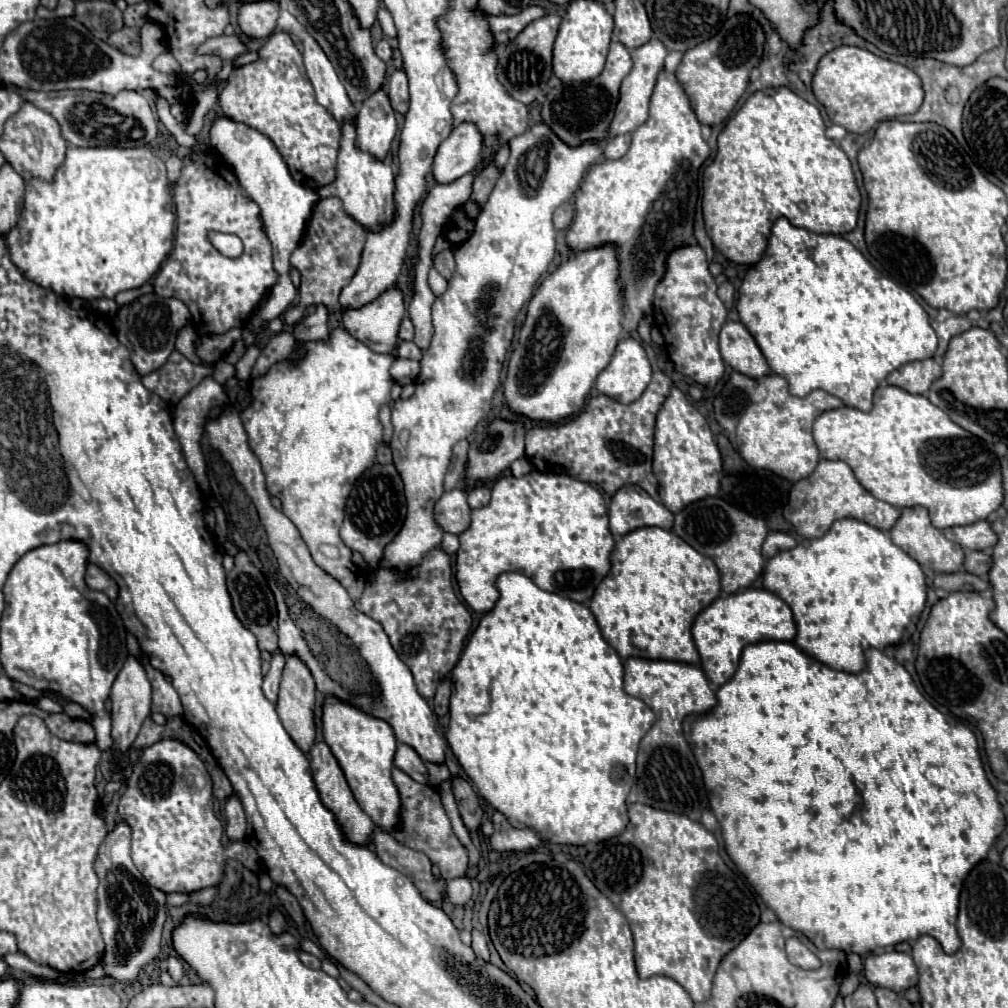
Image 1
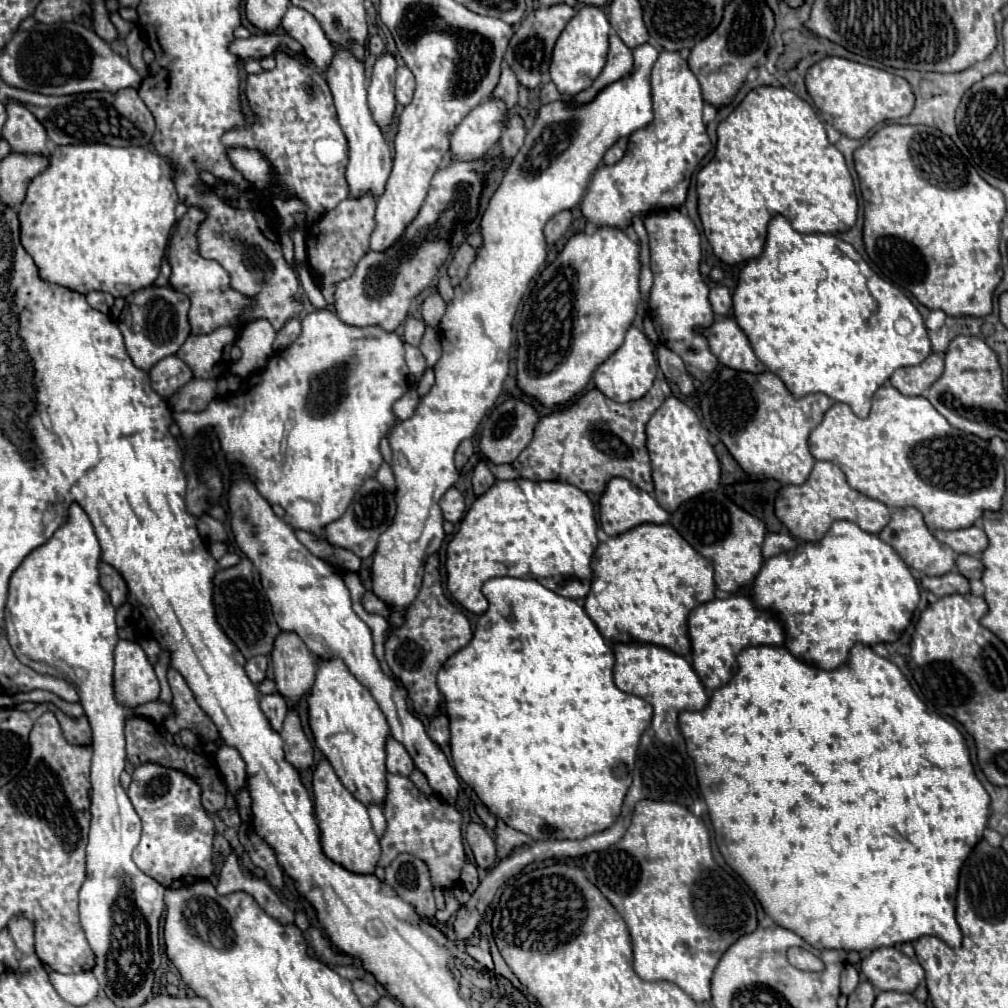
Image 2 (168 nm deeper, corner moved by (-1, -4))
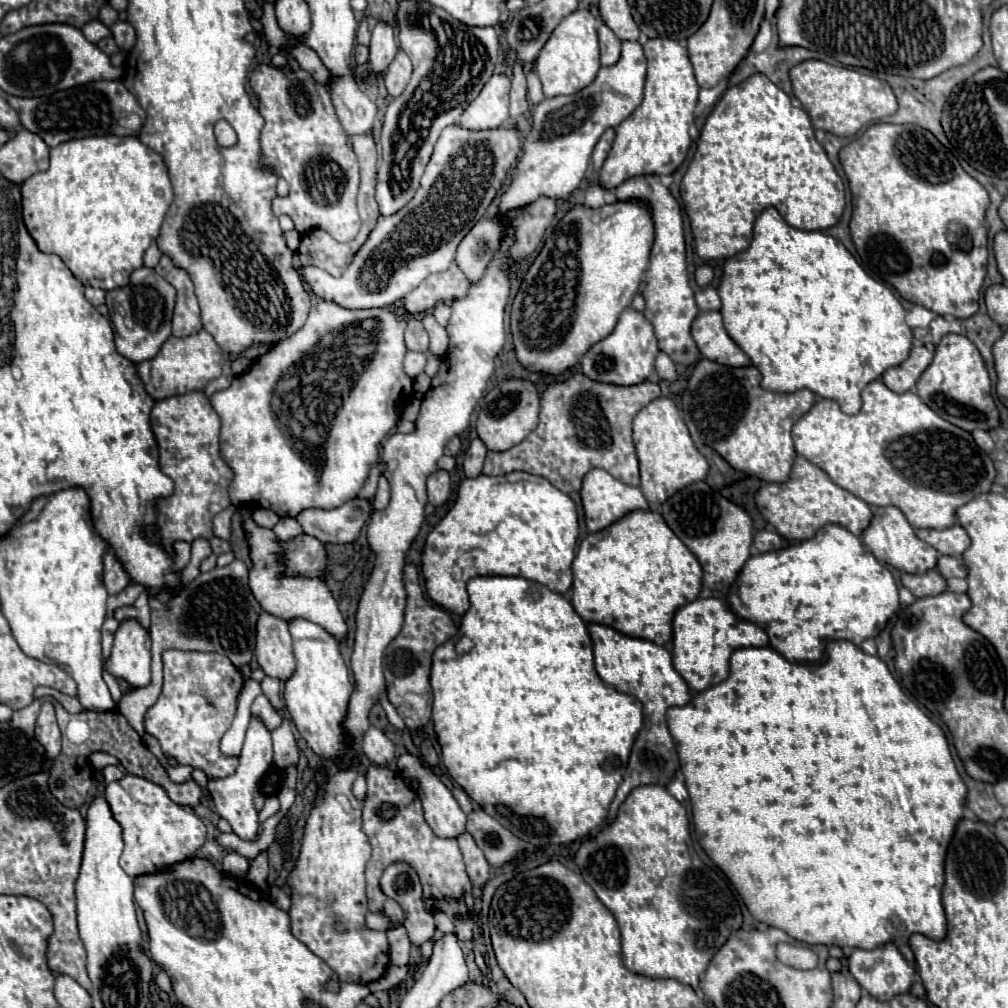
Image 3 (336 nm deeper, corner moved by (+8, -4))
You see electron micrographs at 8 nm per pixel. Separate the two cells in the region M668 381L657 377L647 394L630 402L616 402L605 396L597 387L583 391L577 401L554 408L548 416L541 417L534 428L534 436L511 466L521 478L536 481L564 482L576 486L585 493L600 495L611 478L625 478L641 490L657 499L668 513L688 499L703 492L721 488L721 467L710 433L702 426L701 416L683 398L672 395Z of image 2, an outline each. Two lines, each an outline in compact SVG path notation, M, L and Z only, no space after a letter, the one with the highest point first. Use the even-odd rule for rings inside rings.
M657 377L647 394L630 402L616 402L605 396L597 387L583 391L577 401L554 408L548 416L541 417L534 428L534 436L511 466L521 478L536 481L564 482L576 486L585 493L600 495L611 478L625 478L641 490L654 495L652 468L646 447L645 427L651 415L672 395L668 381Z
M667 397L657 408L645 427L647 453L650 457L654 497L668 513L688 499L703 492L721 488L721 467L710 433L702 426L701 416L683 398Z

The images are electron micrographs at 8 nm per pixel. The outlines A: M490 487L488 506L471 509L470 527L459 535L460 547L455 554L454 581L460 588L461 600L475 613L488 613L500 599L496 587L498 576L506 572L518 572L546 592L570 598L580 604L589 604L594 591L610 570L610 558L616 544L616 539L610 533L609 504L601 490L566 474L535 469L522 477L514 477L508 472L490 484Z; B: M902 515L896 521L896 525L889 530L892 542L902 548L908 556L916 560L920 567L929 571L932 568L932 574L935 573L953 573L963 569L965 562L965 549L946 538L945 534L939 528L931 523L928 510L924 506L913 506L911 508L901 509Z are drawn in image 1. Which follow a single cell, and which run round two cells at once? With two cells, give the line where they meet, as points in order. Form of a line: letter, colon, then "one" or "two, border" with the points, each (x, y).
A: one
B: one

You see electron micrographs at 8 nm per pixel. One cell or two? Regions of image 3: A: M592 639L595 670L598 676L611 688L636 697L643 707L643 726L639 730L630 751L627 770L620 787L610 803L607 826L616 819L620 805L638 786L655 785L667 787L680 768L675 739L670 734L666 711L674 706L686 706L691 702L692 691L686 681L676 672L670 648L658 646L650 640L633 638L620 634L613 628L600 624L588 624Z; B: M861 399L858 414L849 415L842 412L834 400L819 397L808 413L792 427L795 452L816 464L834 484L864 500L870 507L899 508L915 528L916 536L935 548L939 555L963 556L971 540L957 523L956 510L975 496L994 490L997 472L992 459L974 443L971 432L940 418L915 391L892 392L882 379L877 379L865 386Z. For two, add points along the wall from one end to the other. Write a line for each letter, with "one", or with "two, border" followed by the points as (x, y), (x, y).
A: one
B: two, border (956, 522), (954, 525), (942, 529), (915, 529)

